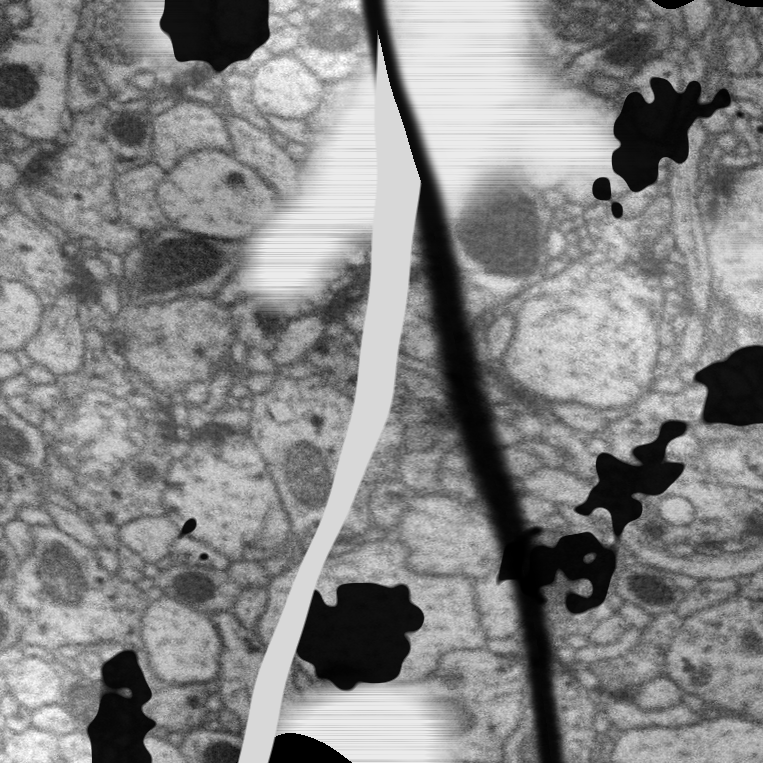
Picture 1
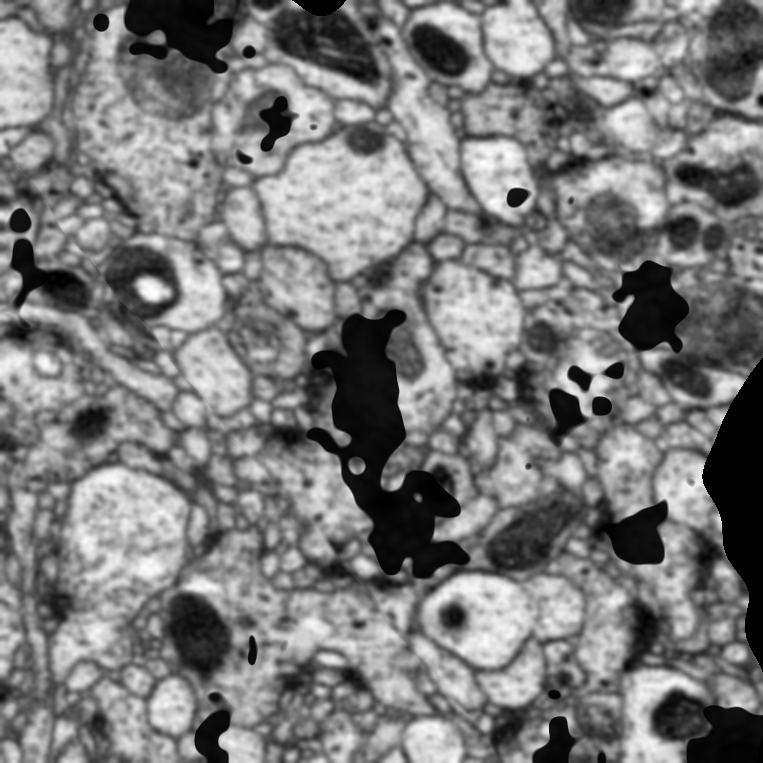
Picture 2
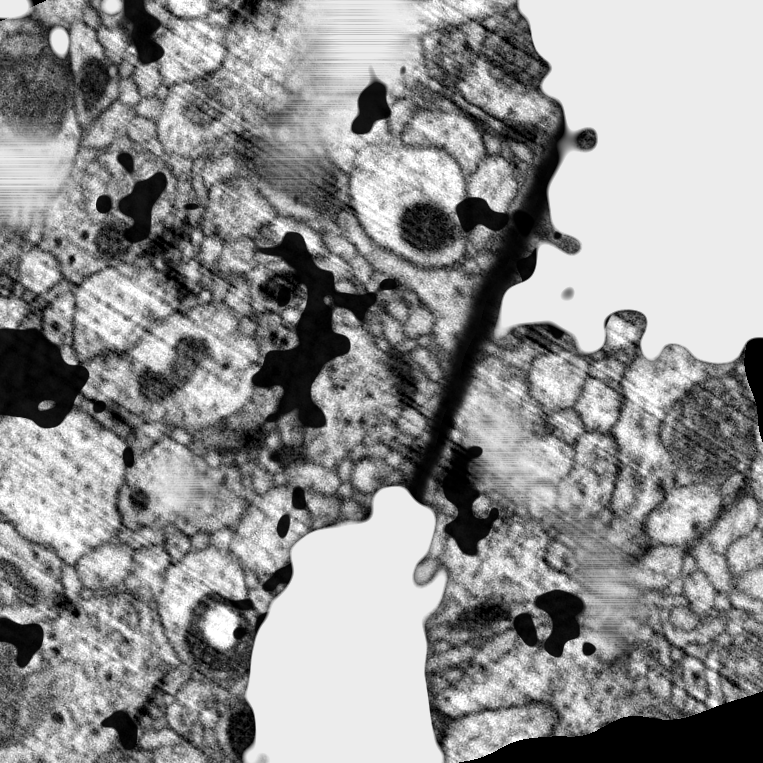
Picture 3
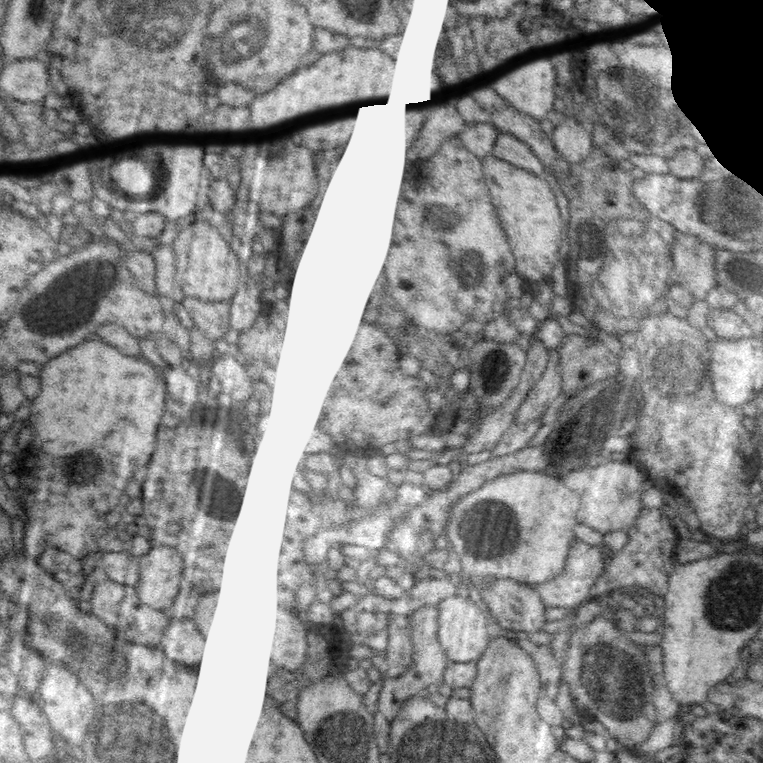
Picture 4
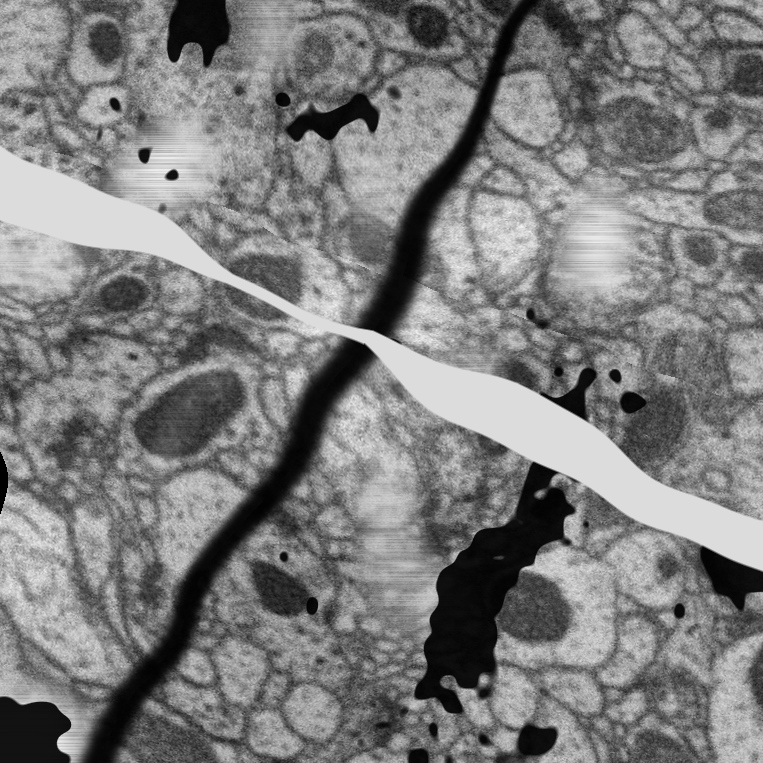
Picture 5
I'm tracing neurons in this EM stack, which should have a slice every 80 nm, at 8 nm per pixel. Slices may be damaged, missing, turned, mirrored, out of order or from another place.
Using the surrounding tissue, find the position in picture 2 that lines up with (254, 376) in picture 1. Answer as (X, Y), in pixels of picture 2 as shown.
(452, 437)

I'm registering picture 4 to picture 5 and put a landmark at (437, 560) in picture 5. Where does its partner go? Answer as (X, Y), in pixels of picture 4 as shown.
(409, 481)

